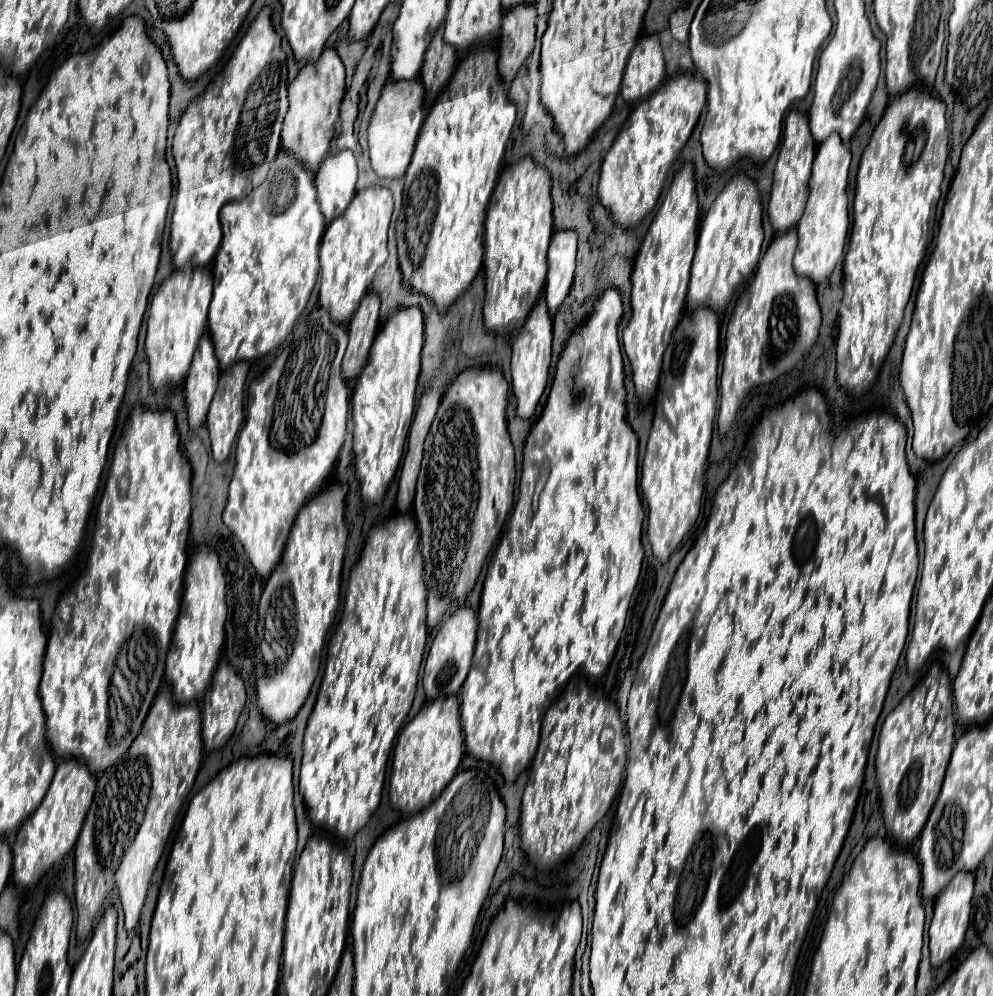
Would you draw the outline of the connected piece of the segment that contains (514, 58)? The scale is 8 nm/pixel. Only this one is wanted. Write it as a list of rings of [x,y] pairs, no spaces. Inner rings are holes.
[[[524,5],[514,7],[504,15],[502,37],[500,37],[500,59],[498,71],[506,85],[512,83],[522,63],[534,51],[536,41],[536,7]]]

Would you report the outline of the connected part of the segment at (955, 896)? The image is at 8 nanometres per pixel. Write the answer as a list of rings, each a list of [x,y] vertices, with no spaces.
[[[958,873],[952,883],[938,895],[936,907],[934,907],[934,919],[930,925],[930,955],[932,955],[932,967],[940,967],[946,963],[964,943],[964,935],[970,923],[970,911],[972,911],[972,893],[974,893],[974,873]]]

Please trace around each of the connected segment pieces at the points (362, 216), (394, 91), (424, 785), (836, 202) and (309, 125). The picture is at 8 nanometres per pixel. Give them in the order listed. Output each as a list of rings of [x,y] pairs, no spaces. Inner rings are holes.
[[[370,187],[356,193],[348,211],[334,219],[320,243],[320,307],[330,313],[336,323],[348,323],[360,305],[362,295],[370,289],[376,271],[388,259],[386,233],[392,217],[392,191],[384,187]]]
[[[392,79],[386,83],[380,101],[376,105],[376,111],[372,115],[370,127],[368,127],[368,145],[370,145],[370,159],[372,167],[378,177],[382,179],[400,179],[404,177],[408,163],[412,159],[416,139],[420,133],[420,127],[424,123],[424,87],[420,81],[404,81],[394,83]]]
[[[456,697],[436,699],[400,731],[394,749],[390,775],[390,803],[406,815],[428,807],[452,781],[464,753],[464,735],[460,725],[460,705]]]
[[[832,133],[816,151],[812,177],[810,177],[810,197],[806,211],[798,223],[798,251],[794,255],[796,275],[808,277],[814,283],[828,279],[836,263],[844,257],[850,217],[848,217],[848,171],[850,171],[852,153],[840,141],[840,135]]]
[[[330,47],[324,49],[318,61],[300,69],[298,77],[288,87],[290,107],[282,127],[282,147],[292,153],[306,169],[318,171],[322,159],[330,149],[334,137],[334,125],[340,115],[340,103],[346,91],[346,73],[338,53]]]

